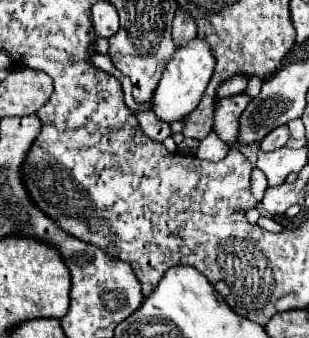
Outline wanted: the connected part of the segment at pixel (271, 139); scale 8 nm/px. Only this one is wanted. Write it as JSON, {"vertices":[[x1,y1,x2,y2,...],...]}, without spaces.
{"vertices":[[282,125,282,127,276,127,272,133,268,133,268,135,264,137,262,143,260,143,260,147,262,147,262,151,276,151,276,149,284,147,284,145,288,143,288,139,290,139,288,127]]}

